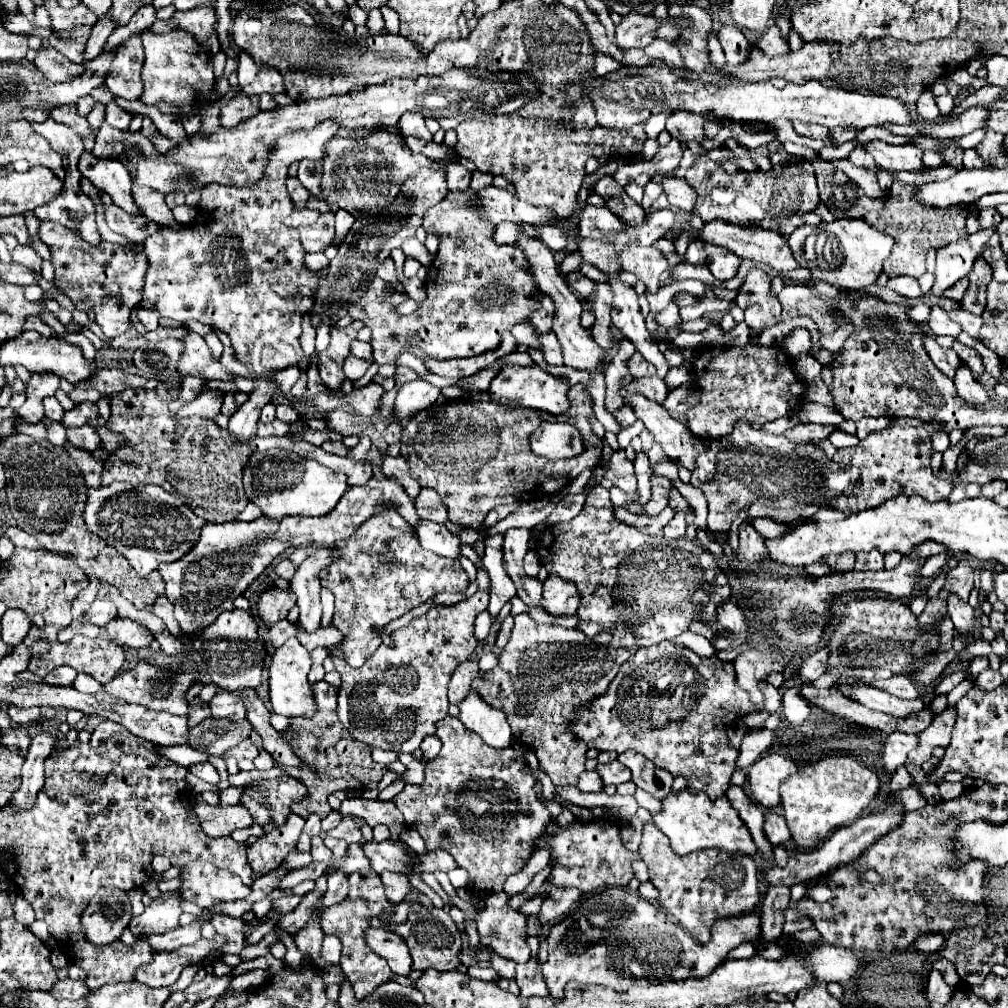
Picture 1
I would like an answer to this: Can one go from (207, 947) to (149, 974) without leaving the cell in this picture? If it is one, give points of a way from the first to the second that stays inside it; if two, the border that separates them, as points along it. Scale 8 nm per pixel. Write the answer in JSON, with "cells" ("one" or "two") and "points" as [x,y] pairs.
{"cells":"one","points":[[177,961]]}

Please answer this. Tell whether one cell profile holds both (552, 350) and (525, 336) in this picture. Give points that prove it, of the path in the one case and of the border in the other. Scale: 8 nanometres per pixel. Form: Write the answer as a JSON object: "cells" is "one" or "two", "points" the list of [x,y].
{"cells":"two","points":[[532,326],[535,337],[539,340],[539,343],[541,344],[542,352]]}

